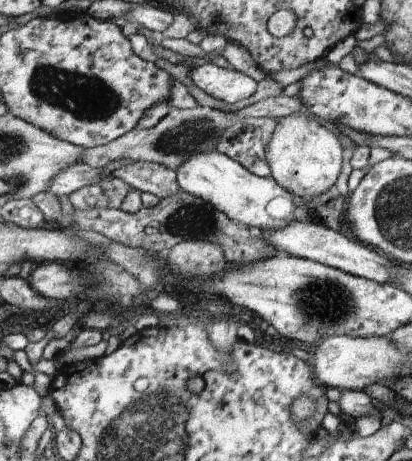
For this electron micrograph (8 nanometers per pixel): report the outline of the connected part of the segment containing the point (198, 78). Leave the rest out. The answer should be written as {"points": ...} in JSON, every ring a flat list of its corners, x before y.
{"points":[[210,63,192,69,191,77,194,84,211,97,231,105,255,95,259,87,256,79,246,73]]}

